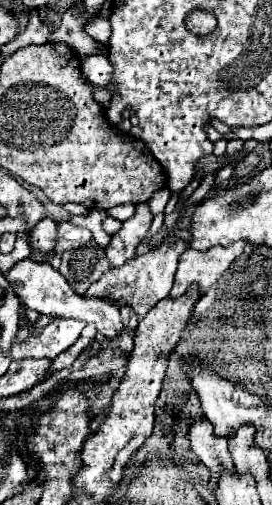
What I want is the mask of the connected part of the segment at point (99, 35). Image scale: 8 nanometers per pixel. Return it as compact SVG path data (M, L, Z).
M96 17L94 21L90 21L90 23L84 25L84 31L92 39L96 39L100 43L106 43L110 39L110 21L106 17Z

